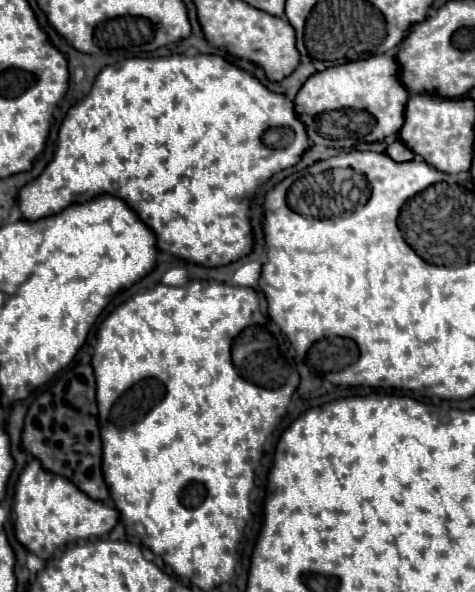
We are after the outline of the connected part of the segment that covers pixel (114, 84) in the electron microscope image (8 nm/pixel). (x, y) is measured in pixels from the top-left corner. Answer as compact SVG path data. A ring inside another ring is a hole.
M173 54L173 56L163 57L131 58L131 60L125 60L123 64L119 62L119 64L103 68L99 72L99 76L95 78L89 96L83 102L75 104L67 112L67 116L61 124L61 130L59 130L59 142L57 142L57 152L55 152L53 160L47 164L47 168L41 172L41 176L37 180L23 186L23 190L19 192L17 204L23 212L23 218L39 220L39 218L61 212L63 208L67 208L73 202L85 202L85 200L97 198L101 194L113 194L117 198L123 198L139 214L139 218L155 232L159 250L171 252L183 260L203 264L209 268L225 266L229 262L239 260L241 256L251 254L251 250L253 250L249 204L251 204L251 198L255 196L257 188L261 184L265 184L273 174L295 166L307 148L309 148L309 138L305 132L305 124L301 124L301 120L297 120L293 100L289 100L285 94L275 94L275 92L267 90L259 82L257 76L227 62L223 56L217 56L217 54L195 54L195 56Z

